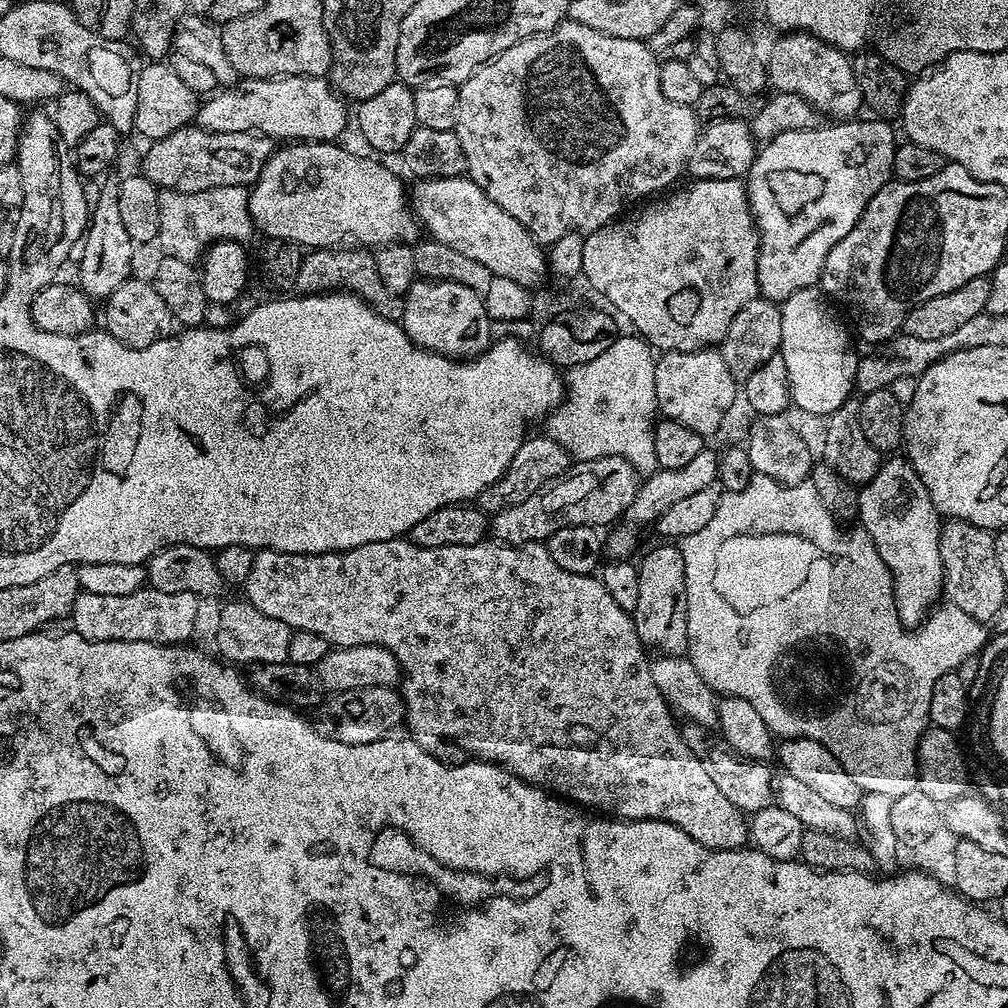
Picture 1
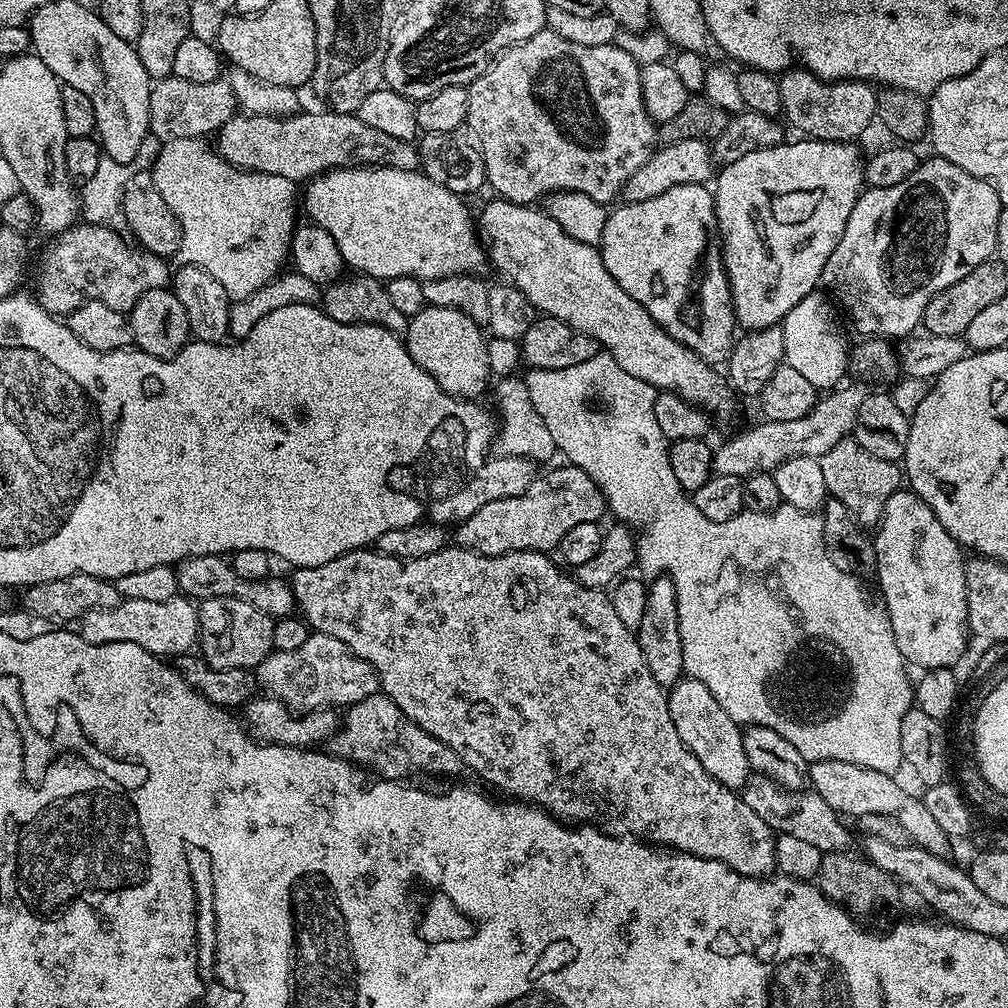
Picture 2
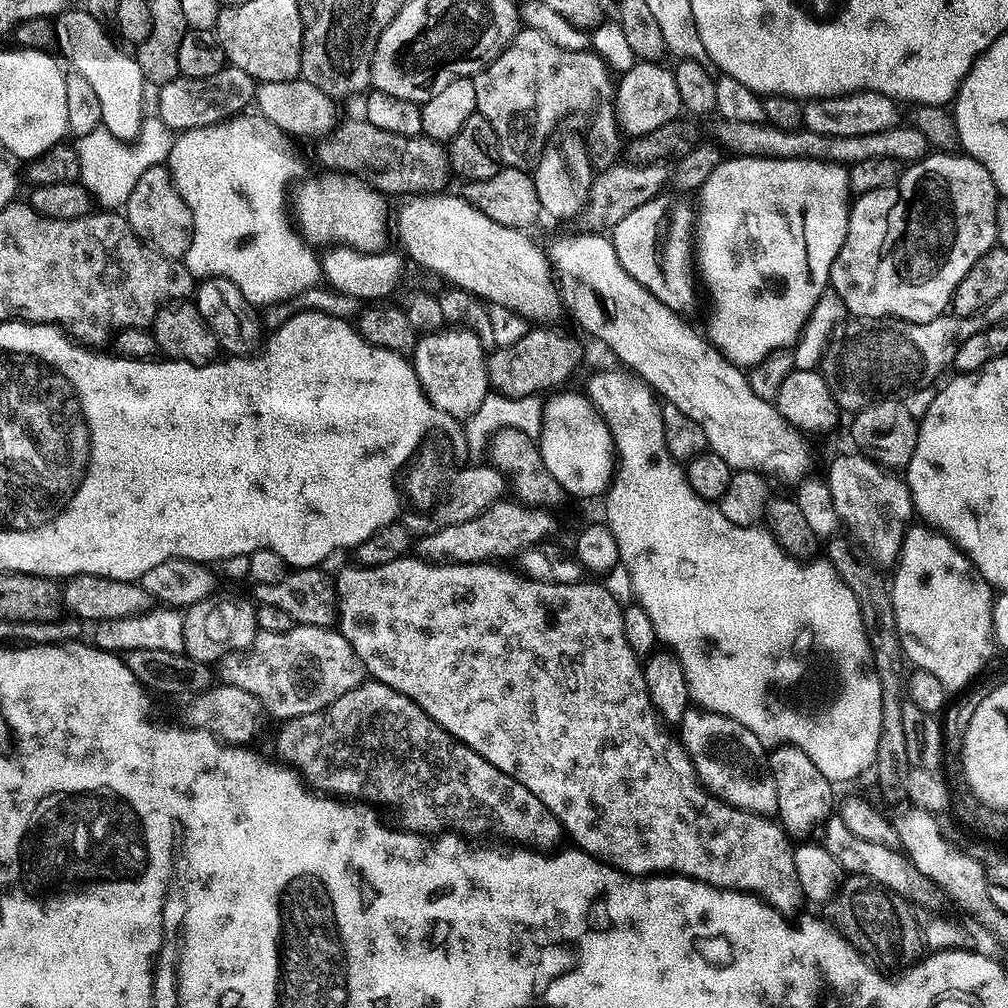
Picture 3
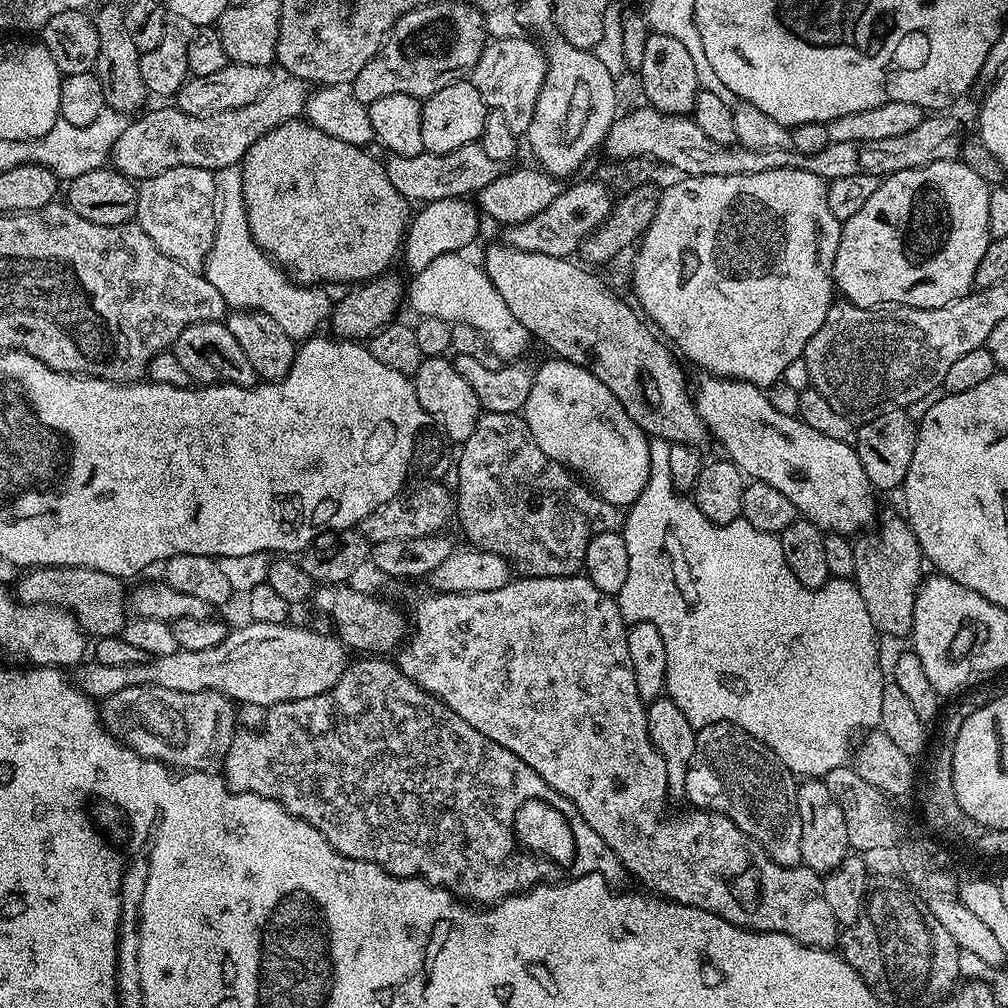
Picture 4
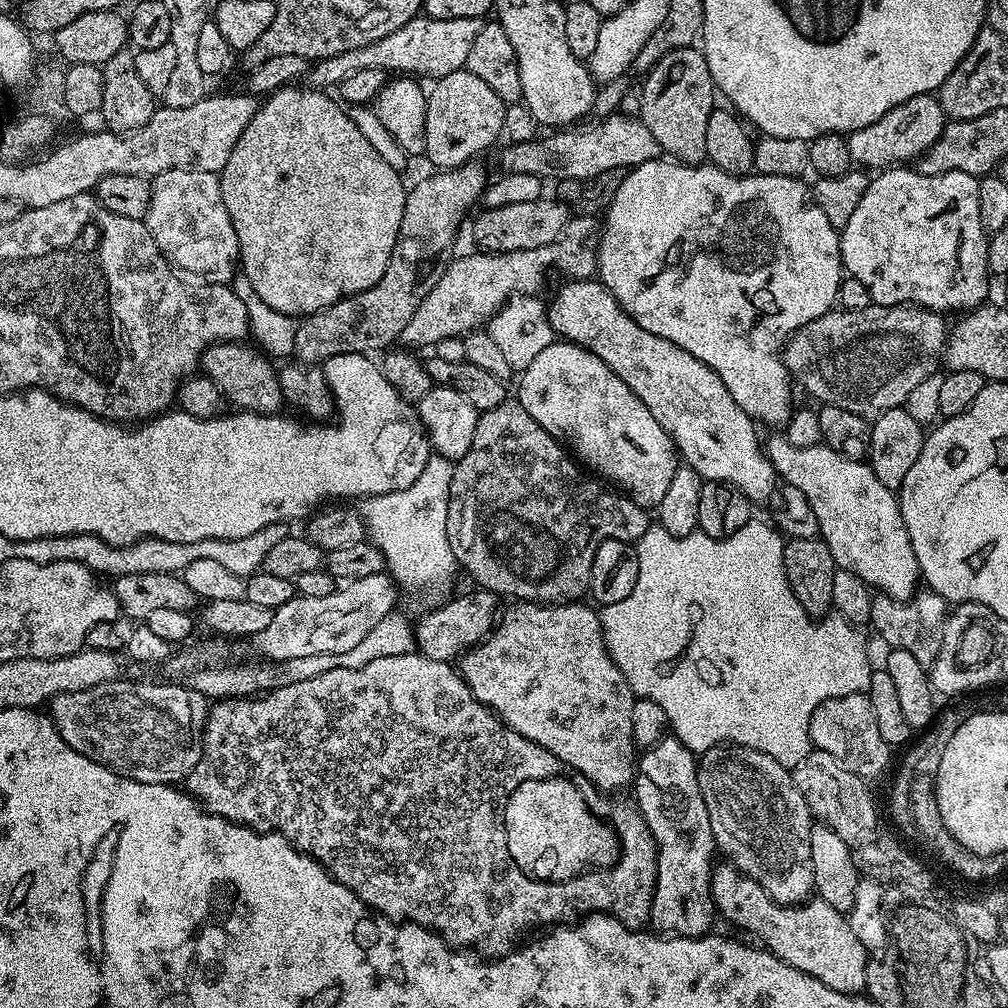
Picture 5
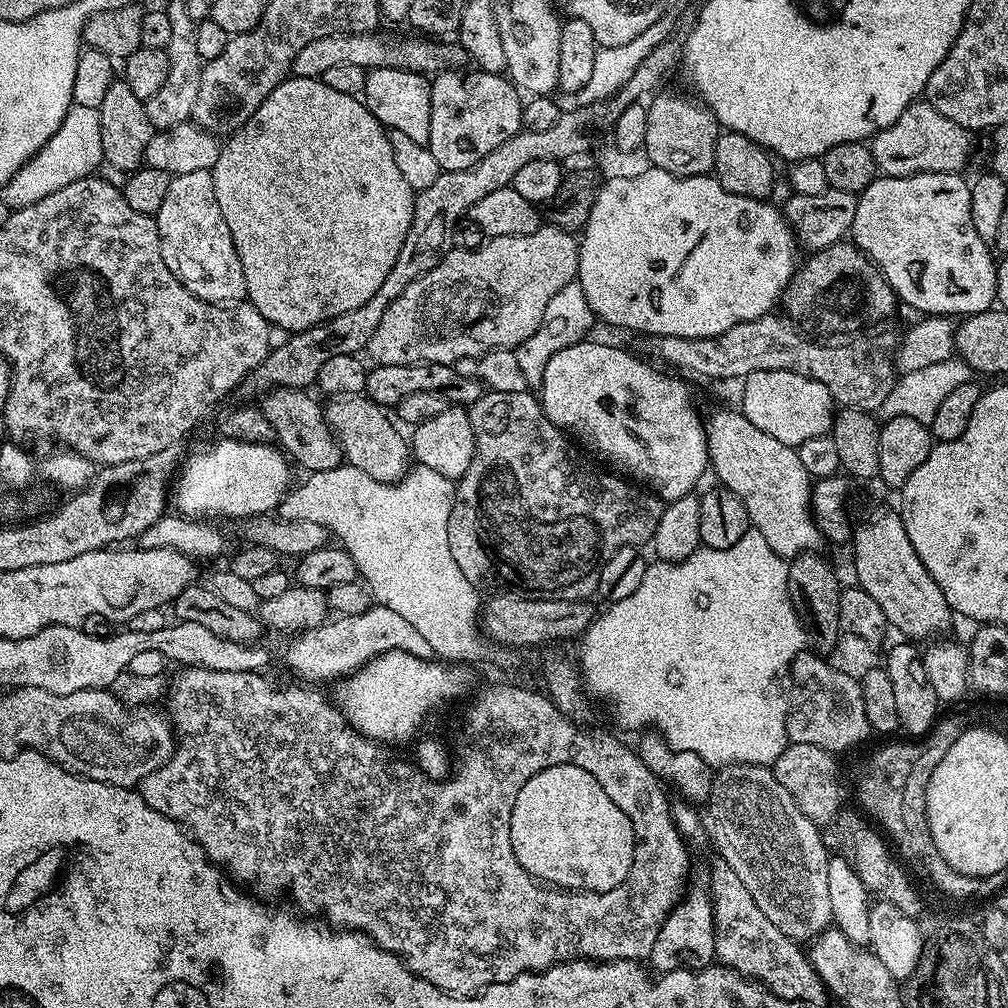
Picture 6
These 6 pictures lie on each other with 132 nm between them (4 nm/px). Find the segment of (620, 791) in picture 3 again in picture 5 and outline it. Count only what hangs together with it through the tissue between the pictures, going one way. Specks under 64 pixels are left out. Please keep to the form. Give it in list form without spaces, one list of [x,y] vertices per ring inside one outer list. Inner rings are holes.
[[[516,602],[513,608],[503,609],[498,623],[489,632],[485,640],[469,648],[459,657],[458,671],[462,679],[466,682],[468,689],[472,691],[472,696],[478,702],[482,702],[497,716],[506,727],[514,729],[518,734],[522,734],[525,739],[550,750],[554,758],[561,765],[573,768],[576,772],[581,772],[592,784],[597,784],[604,792],[616,792],[619,788],[624,788],[633,783],[634,773],[638,768],[638,745],[634,738],[634,730],[630,727],[630,710],[634,693],[631,686],[626,682],[622,670],[610,658],[610,654],[604,645],[604,635],[600,625],[600,613],[595,607],[587,608],[584,602],[565,602],[563,604],[545,604],[543,602]],[[717,863],[712,870],[712,900],[721,917],[753,932],[755,939],[778,959],[818,978],[830,990],[849,994],[865,991],[870,952],[858,942],[854,930],[850,930],[845,913],[834,910],[830,902],[819,898],[809,898],[799,904],[777,904],[758,882],[741,875],[732,863],[723,863]]]

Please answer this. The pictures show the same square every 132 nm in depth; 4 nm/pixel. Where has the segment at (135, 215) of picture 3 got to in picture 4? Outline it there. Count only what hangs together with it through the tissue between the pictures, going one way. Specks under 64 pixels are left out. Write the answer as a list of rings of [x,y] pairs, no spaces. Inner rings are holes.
[[[174,166],[174,170],[162,170],[162,174],[143,181],[139,189],[135,223],[166,258],[186,266],[191,272],[203,273],[216,241],[218,197],[213,169]]]

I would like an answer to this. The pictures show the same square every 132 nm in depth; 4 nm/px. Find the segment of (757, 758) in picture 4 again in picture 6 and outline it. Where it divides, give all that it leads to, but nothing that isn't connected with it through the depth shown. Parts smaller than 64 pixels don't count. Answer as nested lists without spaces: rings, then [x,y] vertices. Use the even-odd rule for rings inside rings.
[[[725,764],[712,776],[712,789],[706,801],[710,821],[710,840],[716,843],[719,859],[728,863],[742,878],[746,890],[758,902],[758,910],[790,939],[808,942],[827,932],[832,924],[830,889],[826,874],[830,853],[824,846],[821,829],[794,802],[794,798],[778,782],[771,767],[763,764]]]

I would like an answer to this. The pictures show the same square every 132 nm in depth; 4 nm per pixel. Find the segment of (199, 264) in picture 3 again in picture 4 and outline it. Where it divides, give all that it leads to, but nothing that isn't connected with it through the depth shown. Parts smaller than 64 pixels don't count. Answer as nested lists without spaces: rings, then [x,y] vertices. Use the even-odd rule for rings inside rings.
[[[239,167],[222,168],[215,173],[216,195],[218,197],[218,215],[216,218],[216,241],[208,261],[204,264],[202,275],[222,294],[225,305],[232,310],[247,310],[249,312],[261,312],[278,322],[282,330],[292,340],[303,342],[319,333],[320,328],[329,323],[334,307],[333,297],[328,297],[324,293],[325,289],[320,286],[305,286],[297,284],[275,260],[271,260],[266,253],[257,246],[254,238],[250,234],[250,226],[246,218],[246,206],[244,205],[244,195],[242,194],[242,174]]]

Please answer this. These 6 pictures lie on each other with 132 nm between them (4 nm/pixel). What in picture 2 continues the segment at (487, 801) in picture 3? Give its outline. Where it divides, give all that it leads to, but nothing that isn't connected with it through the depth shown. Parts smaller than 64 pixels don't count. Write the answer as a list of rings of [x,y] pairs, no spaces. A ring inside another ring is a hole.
[[[383,691],[376,692],[370,698],[362,698],[362,702],[357,704],[347,705],[330,744],[336,747],[333,748],[335,755],[361,769],[373,768],[377,777],[386,780],[416,778],[412,776],[419,772],[436,776],[439,772],[456,772],[462,768],[460,760],[442,741],[426,734],[426,730],[412,720],[407,720],[400,707]]]

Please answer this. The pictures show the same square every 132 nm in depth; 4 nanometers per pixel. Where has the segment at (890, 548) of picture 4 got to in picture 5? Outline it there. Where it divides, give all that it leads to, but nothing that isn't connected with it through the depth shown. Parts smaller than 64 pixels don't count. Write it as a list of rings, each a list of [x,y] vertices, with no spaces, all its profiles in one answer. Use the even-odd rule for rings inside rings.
[[[931,590],[917,591],[911,600],[895,600],[883,594],[876,594],[873,595],[870,606],[872,615],[870,628],[888,643],[889,649],[910,650],[910,654],[914,654],[918,662],[931,666],[942,652],[940,635],[944,632],[944,615],[948,611],[950,611],[948,601]]]

